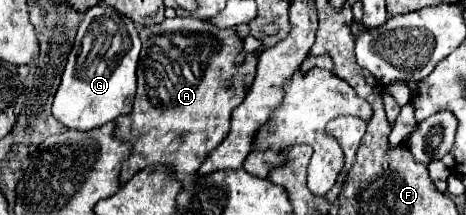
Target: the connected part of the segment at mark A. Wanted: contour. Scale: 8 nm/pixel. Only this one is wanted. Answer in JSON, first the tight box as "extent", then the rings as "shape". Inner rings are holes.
{"extent":[116,18,258,182],"shape":[[[166,18],[164,22],[160,24],[154,24],[154,26],[144,26],[140,28],[140,40],[142,40],[142,54],[140,54],[140,66],[138,66],[138,90],[136,90],[136,98],[134,98],[134,112],[126,114],[126,116],[120,116],[116,120],[116,132],[120,138],[124,140],[132,140],[134,144],[134,150],[132,150],[132,156],[128,158],[128,162],[122,166],[122,176],[120,180],[122,182],[128,182],[138,170],[146,168],[146,166],[152,166],[152,164],[172,164],[176,168],[176,178],[178,180],[184,180],[186,174],[194,174],[200,164],[208,158],[208,154],[224,140],[224,136],[228,136],[230,132],[230,120],[232,120],[232,110],[244,100],[244,92],[246,92],[246,86],[254,80],[254,74],[256,74],[256,64],[258,64],[258,52],[248,52],[244,56],[244,62],[242,64],[236,64],[236,58],[242,54],[244,50],[244,40],[236,34],[234,28],[218,28],[216,24],[208,22],[208,20],[198,20],[198,18]]]}

